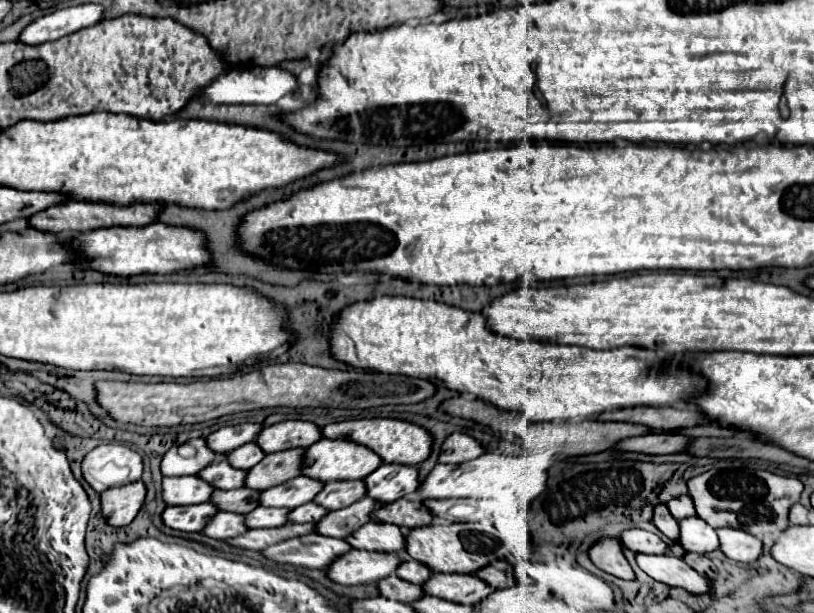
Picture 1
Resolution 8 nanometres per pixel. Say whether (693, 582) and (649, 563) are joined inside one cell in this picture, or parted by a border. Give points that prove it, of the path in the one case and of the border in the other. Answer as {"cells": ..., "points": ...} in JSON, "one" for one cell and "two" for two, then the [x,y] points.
{"cells":"one","points":[[671,570]]}

